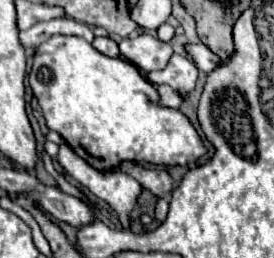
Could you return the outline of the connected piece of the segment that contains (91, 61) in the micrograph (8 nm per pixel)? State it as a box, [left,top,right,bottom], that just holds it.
[29,36,207,172]

